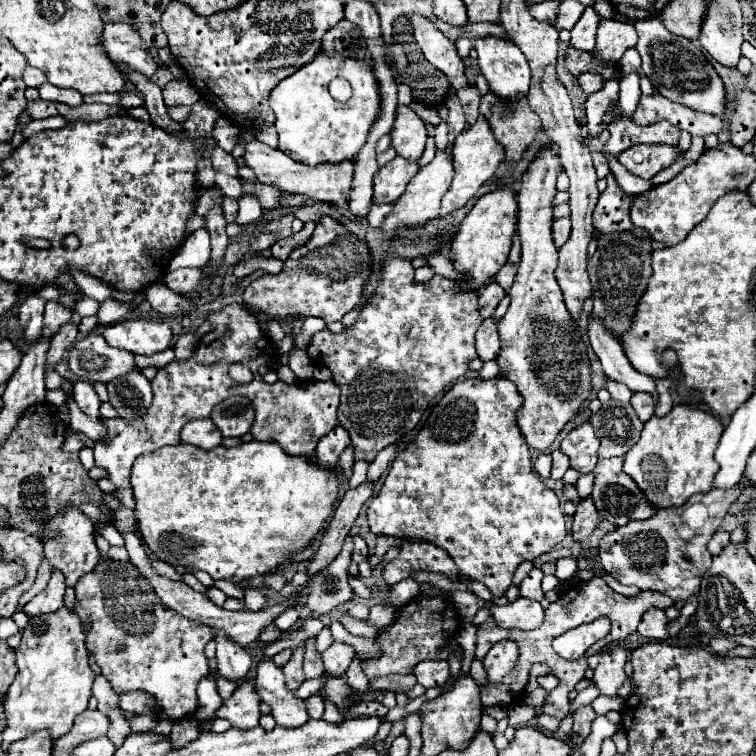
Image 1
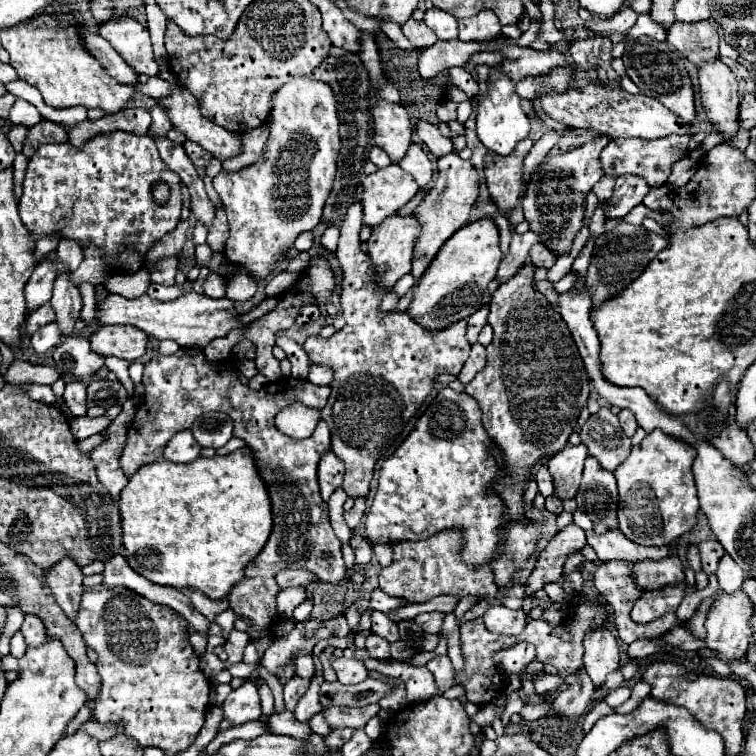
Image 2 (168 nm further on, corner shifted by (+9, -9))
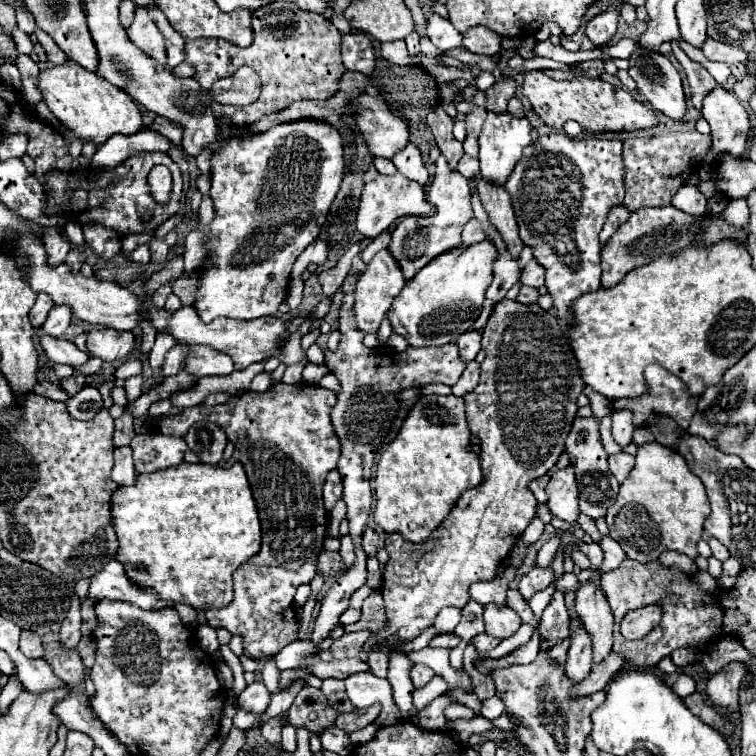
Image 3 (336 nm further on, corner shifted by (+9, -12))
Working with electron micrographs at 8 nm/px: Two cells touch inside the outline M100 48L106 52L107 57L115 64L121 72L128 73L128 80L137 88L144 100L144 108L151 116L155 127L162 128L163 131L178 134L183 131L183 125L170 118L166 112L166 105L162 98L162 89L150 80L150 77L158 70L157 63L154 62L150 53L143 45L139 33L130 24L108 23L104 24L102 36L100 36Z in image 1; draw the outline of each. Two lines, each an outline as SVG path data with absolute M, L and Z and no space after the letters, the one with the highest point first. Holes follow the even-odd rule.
M104 24L100 48L117 69L126 67L145 77L153 76L158 70L157 63L143 45L139 33L130 24Z
M122 67L121 72L128 73L128 80L137 88L144 100L144 108L151 116L155 127L162 128L163 131L178 134L183 131L183 125L170 118L166 112L166 105L162 98L162 89L140 73Z

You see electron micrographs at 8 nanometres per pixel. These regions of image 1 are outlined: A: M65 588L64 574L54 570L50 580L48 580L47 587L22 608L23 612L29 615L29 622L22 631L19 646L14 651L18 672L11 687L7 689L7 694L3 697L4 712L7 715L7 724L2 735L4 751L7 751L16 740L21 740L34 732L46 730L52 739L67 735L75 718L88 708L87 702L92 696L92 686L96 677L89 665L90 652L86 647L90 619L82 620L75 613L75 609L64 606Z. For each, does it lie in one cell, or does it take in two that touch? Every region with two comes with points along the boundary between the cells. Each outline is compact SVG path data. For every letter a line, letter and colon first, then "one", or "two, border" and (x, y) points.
A: two, border (63, 604), (61, 607), (44, 614), (29, 615)

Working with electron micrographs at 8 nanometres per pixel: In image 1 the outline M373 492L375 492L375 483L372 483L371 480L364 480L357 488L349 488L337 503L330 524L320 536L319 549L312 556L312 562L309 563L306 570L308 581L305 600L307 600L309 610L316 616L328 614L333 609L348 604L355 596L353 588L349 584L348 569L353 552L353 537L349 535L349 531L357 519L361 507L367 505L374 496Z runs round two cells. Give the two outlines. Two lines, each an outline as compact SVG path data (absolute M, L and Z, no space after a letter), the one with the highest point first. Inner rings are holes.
M364 480L357 488L349 488L345 495L336 505L332 514L332 520L320 536L319 549L312 556L306 572L308 575L317 574L338 554L341 553L345 539L359 515L361 507L367 505L374 496L375 483L371 480Z
M348 535L337 555L317 574L308 575L305 600L314 615L328 614L335 608L348 604L354 598L354 591L349 584L353 537Z

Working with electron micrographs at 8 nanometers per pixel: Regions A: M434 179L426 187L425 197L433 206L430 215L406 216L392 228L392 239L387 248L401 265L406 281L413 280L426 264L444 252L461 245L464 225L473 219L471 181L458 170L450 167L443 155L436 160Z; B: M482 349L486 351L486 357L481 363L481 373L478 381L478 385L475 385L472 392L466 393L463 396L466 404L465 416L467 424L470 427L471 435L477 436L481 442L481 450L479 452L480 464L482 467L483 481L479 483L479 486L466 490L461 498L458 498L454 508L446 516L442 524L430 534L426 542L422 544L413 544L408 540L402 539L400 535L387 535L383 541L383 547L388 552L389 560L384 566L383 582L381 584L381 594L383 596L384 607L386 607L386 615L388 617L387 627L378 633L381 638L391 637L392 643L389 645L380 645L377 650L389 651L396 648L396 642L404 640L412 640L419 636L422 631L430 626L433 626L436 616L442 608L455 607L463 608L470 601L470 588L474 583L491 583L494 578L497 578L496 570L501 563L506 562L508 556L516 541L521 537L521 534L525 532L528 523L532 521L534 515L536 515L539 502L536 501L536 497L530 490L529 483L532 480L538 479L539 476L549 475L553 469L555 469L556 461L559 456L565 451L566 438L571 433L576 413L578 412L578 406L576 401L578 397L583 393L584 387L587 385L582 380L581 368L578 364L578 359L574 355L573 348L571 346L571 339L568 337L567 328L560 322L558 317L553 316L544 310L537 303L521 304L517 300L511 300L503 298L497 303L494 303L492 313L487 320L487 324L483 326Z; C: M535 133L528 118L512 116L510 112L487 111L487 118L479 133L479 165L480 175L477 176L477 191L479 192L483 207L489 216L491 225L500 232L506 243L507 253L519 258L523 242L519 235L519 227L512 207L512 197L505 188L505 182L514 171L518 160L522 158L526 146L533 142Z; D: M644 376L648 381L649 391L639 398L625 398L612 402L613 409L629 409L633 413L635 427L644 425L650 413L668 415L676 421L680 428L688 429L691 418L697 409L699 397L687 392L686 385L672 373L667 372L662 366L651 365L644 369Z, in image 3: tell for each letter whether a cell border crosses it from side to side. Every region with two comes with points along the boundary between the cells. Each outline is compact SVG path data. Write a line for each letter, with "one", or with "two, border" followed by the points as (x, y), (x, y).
A: one
B: one
C: two, border (480, 174), (489, 181), (504, 185)
D: one

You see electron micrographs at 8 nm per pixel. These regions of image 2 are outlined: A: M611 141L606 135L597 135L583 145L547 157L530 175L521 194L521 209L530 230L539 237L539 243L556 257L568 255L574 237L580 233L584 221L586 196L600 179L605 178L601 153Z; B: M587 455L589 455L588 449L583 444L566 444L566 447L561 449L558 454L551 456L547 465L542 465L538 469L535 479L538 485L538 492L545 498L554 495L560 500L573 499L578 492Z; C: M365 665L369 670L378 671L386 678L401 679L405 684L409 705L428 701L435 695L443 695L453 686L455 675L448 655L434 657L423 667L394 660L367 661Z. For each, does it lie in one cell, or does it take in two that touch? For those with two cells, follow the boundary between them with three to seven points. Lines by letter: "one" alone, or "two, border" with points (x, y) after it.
A: one
B: two, border (547, 465), (549, 475), (553, 481), (554, 494)
C: two, border (424, 666), (434, 679), (436, 694)

